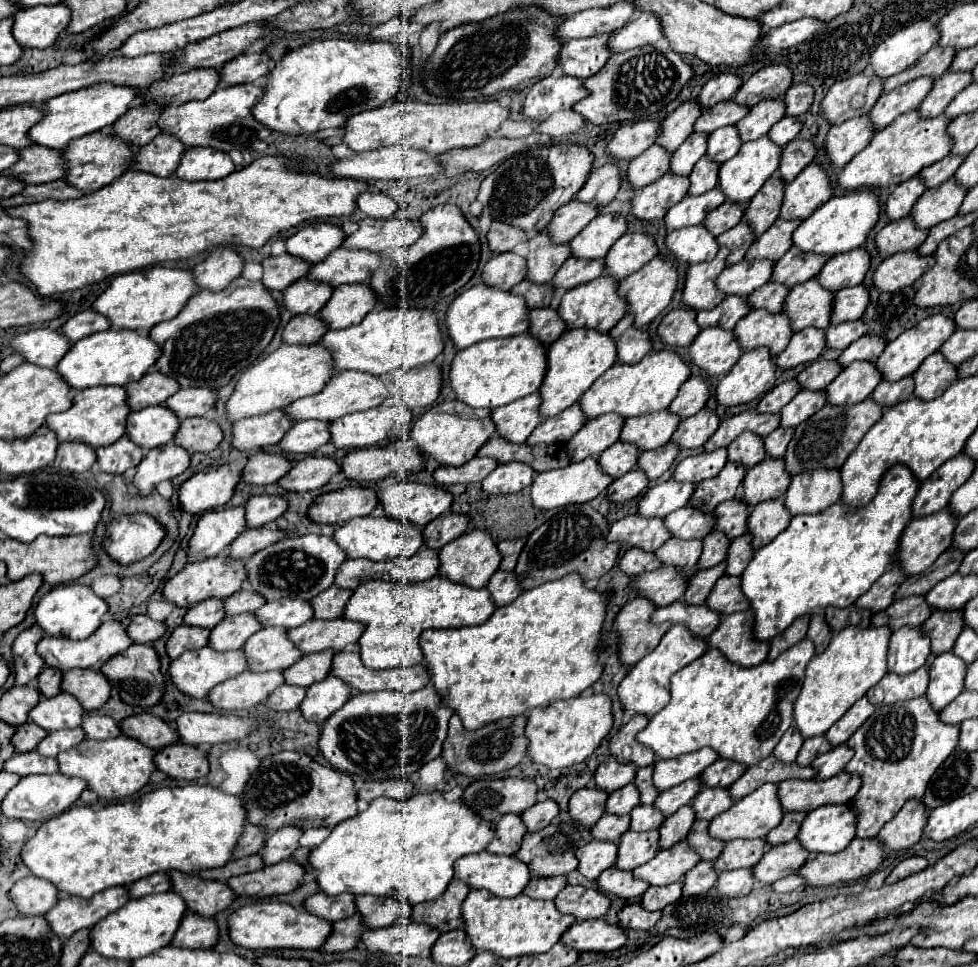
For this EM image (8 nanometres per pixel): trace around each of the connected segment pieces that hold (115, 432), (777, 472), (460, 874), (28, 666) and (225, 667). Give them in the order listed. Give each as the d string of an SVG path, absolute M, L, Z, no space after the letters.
M89 387L83 389L73 399L73 407L63 413L53 413L47 417L47 427L57 433L59 443L83 439L91 447L101 447L115 443L125 435L125 419L131 413L127 405L127 389L125 387Z
M767 457L765 461L751 467L743 479L743 499L749 505L757 505L767 499L777 499L785 495L791 483L789 471L785 471L785 459Z
M489 851L457 859L455 877L473 889L487 889L497 897L517 897L527 887L531 875L515 855L495 855Z
M33 625L25 629L13 643L13 657L15 657L15 675L17 685L29 685L41 673L45 661L37 655L37 643L43 639L41 627Z
M203 647L197 651L185 651L185 655L181 655L179 659L173 659L171 667L169 667L169 675L171 681L187 695L191 697L207 697L207 693L227 681L229 677L237 677L239 673L243 673L247 669L247 659L245 659L245 651L237 649L237 651L213 651L213 647Z

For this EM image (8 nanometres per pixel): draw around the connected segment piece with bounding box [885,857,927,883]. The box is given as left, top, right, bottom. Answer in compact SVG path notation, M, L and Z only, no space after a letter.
M909 857L909 859L901 861L901 863L891 871L891 875L885 879L885 883L895 883L895 881L899 881L899 879L905 879L905 877L913 875L913 873L923 871L925 867L927 867L927 859L925 859L925 857Z

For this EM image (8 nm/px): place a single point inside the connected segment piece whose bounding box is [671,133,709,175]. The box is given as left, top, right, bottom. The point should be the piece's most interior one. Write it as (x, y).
(693, 149)

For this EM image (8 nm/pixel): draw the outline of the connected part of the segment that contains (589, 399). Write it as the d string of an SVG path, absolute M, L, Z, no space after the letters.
M669 349L653 351L653 353L645 355L639 363L633 363L633 365L615 363L609 371L605 371L601 375L601 379L597 383L593 383L593 387L589 387L589 391L585 391L585 395L581 397L579 403L589 419L595 419L595 417L611 413L611 411L625 415L625 419L637 417L637 415L647 415L653 411L667 409L669 403L677 397L679 387L689 377L691 377L689 363L685 363L675 351L669 351Z

